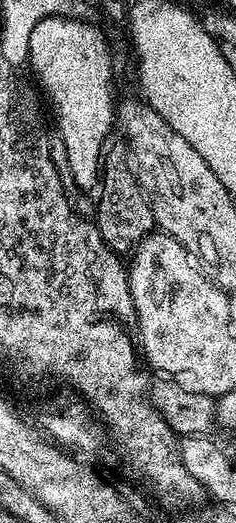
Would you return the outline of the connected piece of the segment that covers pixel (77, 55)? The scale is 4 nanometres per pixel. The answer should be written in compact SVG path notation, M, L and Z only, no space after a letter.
M62 16L41 19L33 27L28 53L29 68L35 72L34 80L45 97L47 92L55 112L55 125L67 156L66 172L69 177L71 172L77 188L91 190L100 184L107 136L111 133L111 125L113 129L117 121L115 61L111 58L111 45L106 35L97 26Z

